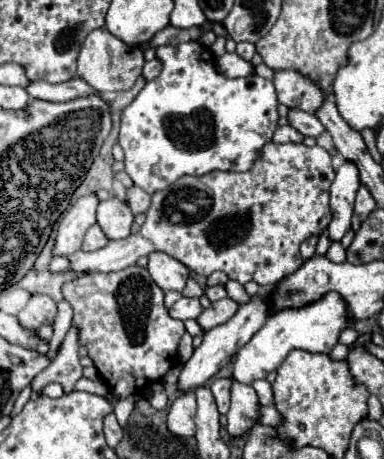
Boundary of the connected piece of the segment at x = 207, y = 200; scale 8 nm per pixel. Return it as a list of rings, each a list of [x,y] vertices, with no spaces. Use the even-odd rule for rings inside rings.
[[[271,142],[249,172],[183,176],[171,188],[155,192],[147,220],[137,234],[125,240],[111,240],[95,252],[79,250],[71,254],[71,270],[115,272],[133,266],[141,256],[165,252],[183,262],[191,272],[203,276],[221,270],[241,284],[253,280],[261,286],[275,286],[303,264],[299,254],[301,242],[327,230],[331,222],[329,188],[333,178],[335,170],[327,150]]]

